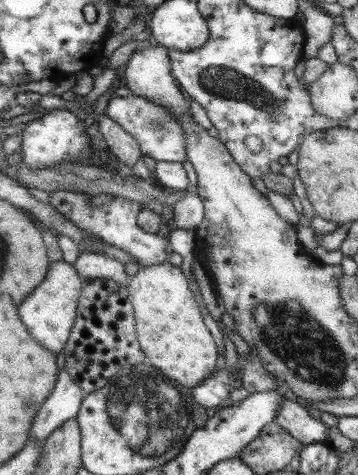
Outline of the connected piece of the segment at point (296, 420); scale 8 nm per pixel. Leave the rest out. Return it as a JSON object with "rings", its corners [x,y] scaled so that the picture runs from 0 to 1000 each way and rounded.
{"rings":[[[791,834],[763,886],[804,907],[827,926],[835,926],[846,939],[885,931],[913,933],[908,916],[916,912],[919,899],[863,876],[855,859],[802,836]]]}

